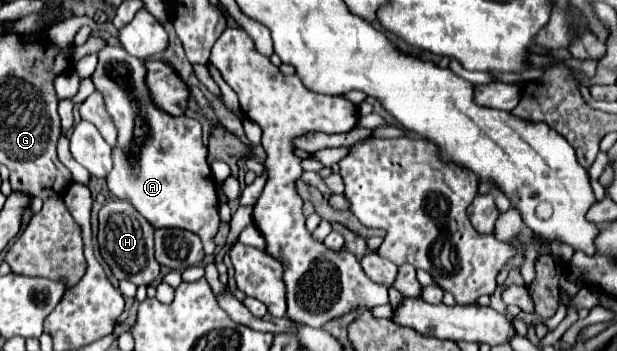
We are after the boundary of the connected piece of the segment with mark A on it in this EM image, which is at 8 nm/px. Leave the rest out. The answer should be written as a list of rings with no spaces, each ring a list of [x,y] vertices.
[[[103,47],[99,51],[99,65],[93,73],[95,87],[103,93],[105,105],[113,121],[117,123],[119,139],[113,149],[113,171],[107,175],[109,191],[117,199],[125,199],[153,223],[153,227],[179,227],[193,231],[201,237],[205,255],[215,253],[213,237],[219,227],[219,197],[215,191],[215,181],[211,169],[207,165],[207,147],[201,139],[201,123],[193,117],[173,119],[163,111],[157,111],[153,103],[149,103],[149,93],[145,91],[145,65],[137,57],[131,57],[121,47]]]

